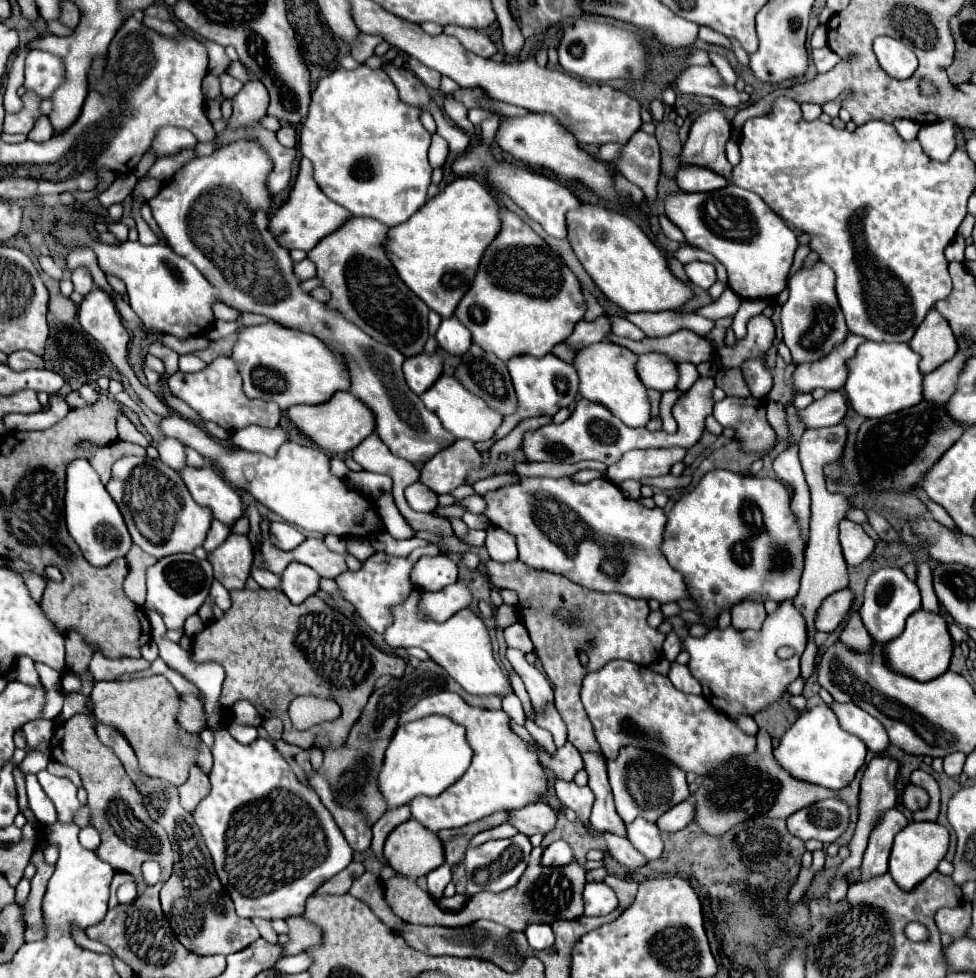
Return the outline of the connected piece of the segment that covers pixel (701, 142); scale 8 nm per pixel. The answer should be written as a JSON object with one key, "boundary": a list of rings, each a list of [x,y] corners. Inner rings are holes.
{"boundary":[[[707,111],[691,125],[683,151],[679,153],[679,165],[707,167],[719,173],[731,183],[733,167],[725,159],[725,143],[731,137],[731,125],[721,111]]]}

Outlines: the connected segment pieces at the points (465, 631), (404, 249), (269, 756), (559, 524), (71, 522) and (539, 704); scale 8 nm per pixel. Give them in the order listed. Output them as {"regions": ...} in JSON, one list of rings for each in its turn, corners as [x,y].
{"regions":[[[[413,589],[403,605],[393,609],[393,625],[385,631],[385,641],[391,647],[421,647],[429,653],[429,657],[441,665],[467,693],[471,695],[507,695],[511,693],[509,679],[503,675],[501,667],[493,659],[493,649],[489,641],[487,627],[483,621],[469,609],[455,613],[451,619],[443,623],[423,621],[417,617],[417,597],[419,591]]],[[[461,177],[461,179],[455,179],[453,183],[449,183],[433,199],[429,199],[425,203],[425,207],[419,209],[419,213],[415,213],[409,221],[405,221],[403,225],[391,227],[387,233],[389,241],[385,243],[385,249],[387,249],[391,265],[395,265],[395,271],[399,273],[403,283],[417,297],[421,297],[423,303],[431,311],[439,313],[441,317],[451,317],[457,303],[467,293],[467,289],[473,281],[473,275],[479,267],[485,247],[493,241],[497,231],[499,231],[499,203],[497,203],[497,199],[477,179]]],[[[227,729],[215,731],[213,769],[209,773],[211,793],[197,805],[193,819],[207,843],[221,885],[235,903],[239,917],[287,919],[303,915],[307,897],[335,873],[345,869],[353,859],[353,849],[335,825],[321,799],[301,785],[267,739],[255,739],[251,745],[235,741]]],[[[509,471],[509,475],[515,479],[511,485],[483,495],[487,503],[485,517],[495,527],[505,529],[515,537],[519,559],[523,563],[533,569],[559,573],[587,589],[597,589],[601,593],[623,593],[633,599],[657,599],[659,603],[687,599],[681,573],[677,573],[659,551],[663,541],[663,527],[667,523],[663,509],[647,509],[639,501],[627,499],[619,487],[607,479],[595,479],[585,485],[575,483],[571,477],[521,477],[515,471]]],[[[75,459],[67,465],[67,485],[65,485],[65,521],[69,535],[79,545],[87,563],[95,567],[105,567],[105,561],[125,557],[131,549],[131,537],[125,527],[125,521],[105,491],[105,485],[99,481],[99,475],[93,471],[87,459]]],[[[507,649],[507,659],[513,665],[513,669],[517,671],[517,675],[523,679],[525,689],[527,689],[527,693],[531,697],[531,703],[533,703],[535,711],[539,715],[543,715],[545,705],[553,703],[553,689],[551,689],[551,683],[545,677],[545,673],[541,673],[533,665],[529,665],[525,661],[525,655],[521,651],[517,651],[517,649]]]]}

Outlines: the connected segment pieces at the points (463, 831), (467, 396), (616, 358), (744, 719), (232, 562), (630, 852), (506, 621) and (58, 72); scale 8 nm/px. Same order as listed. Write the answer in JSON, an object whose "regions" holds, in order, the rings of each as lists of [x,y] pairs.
{"regions":[[[[493,813],[491,817],[485,817],[481,821],[475,821],[467,827],[459,827],[459,829],[445,829],[445,831],[439,831],[437,837],[441,839],[443,843],[443,851],[445,851],[445,863],[447,865],[457,865],[463,855],[465,855],[465,849],[471,841],[473,835],[477,835],[479,831],[485,831],[485,829],[491,829],[495,825],[501,825],[507,821],[507,813]]],[[[441,375],[423,395],[421,401],[425,403],[425,407],[433,413],[437,413],[437,417],[441,419],[443,427],[453,433],[457,439],[471,439],[473,443],[477,441],[489,441],[495,431],[501,427],[503,423],[503,415],[495,409],[491,409],[481,397],[475,397],[469,389],[463,389],[463,385],[459,385],[459,381],[455,381],[455,377],[449,375]]],[[[609,341],[599,345],[589,345],[579,351],[573,365],[579,373],[579,395],[587,401],[605,405],[615,417],[619,417],[627,427],[645,427],[649,421],[649,401],[647,389],[641,385],[635,373],[637,355],[625,347],[619,347]]],[[[739,716],[732,720],[742,731],[749,735],[755,736],[758,731],[758,725],[754,719],[749,716]]],[[[231,533],[215,551],[207,553],[207,561],[211,561],[215,581],[219,581],[227,591],[245,589],[249,567],[253,563],[249,539],[245,535]]],[[[601,833],[601,837],[605,839],[605,845],[607,845],[607,851],[611,853],[611,857],[615,861],[619,861],[621,865],[625,865],[629,869],[637,869],[643,863],[647,863],[647,859],[625,837],[619,837],[615,833]]],[[[501,605],[495,609],[495,627],[497,629],[505,629],[509,627],[511,623],[517,621],[517,611],[515,607],[509,607],[509,605]]],[[[31,49],[25,59],[25,81],[19,87],[19,97],[23,93],[39,93],[41,97],[41,109],[43,115],[49,115],[51,111],[51,93],[63,83],[63,63],[59,57]]]]}

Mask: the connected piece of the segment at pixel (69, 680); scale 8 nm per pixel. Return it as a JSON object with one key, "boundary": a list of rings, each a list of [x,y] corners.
{"boundary":[[[72,670],[63,674],[61,683],[65,694],[79,692],[82,688],[80,679]]]}

